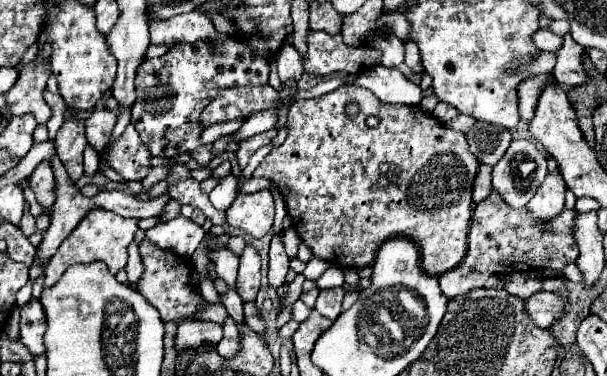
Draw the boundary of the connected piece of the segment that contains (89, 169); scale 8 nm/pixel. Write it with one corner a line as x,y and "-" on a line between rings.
87,144
83,153
83,165
84,172
88,175
92,175
97,172
99,167
100,154
92,147

